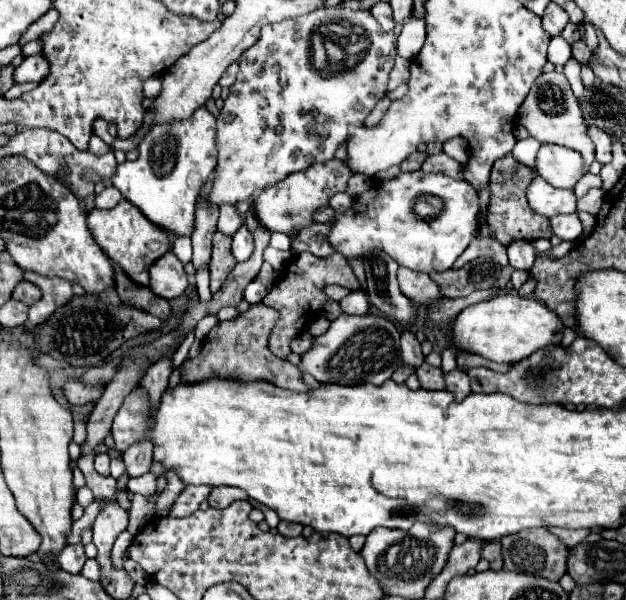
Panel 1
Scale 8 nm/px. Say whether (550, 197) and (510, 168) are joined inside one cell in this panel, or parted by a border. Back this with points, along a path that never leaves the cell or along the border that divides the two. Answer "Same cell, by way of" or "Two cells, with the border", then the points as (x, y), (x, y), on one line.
Two cells, with the border (535, 174), (532, 181), (530, 181), (529, 187), (526, 189), (526, 199), (529, 206), (537, 214), (550, 219)

